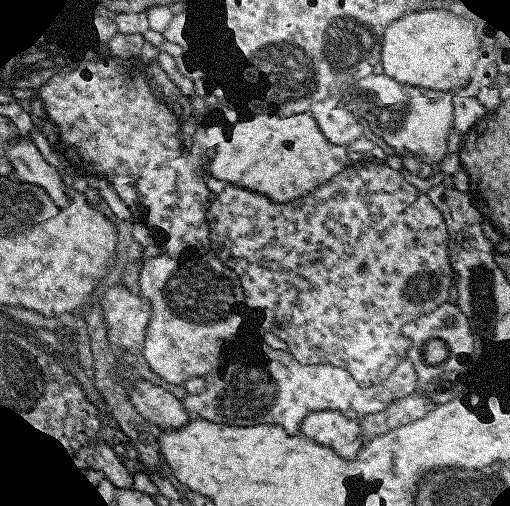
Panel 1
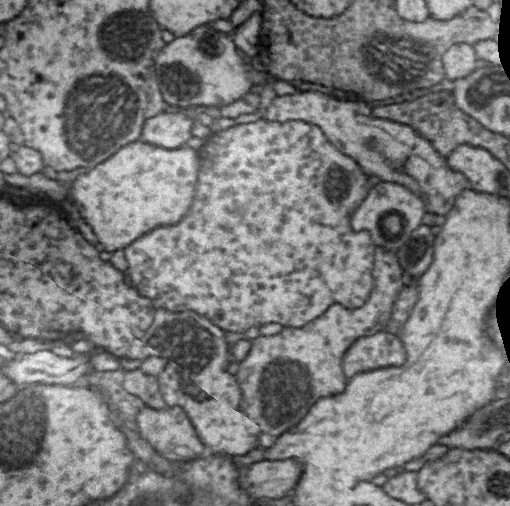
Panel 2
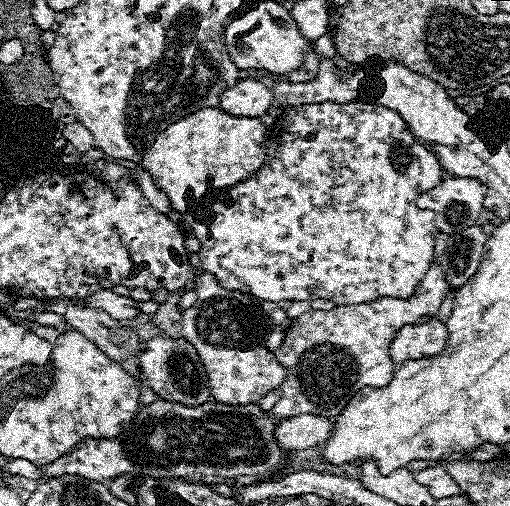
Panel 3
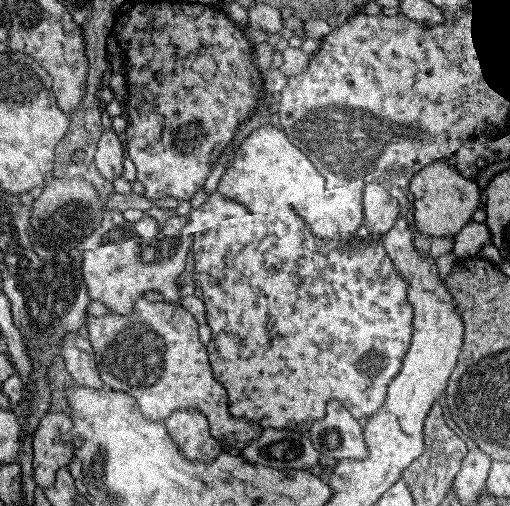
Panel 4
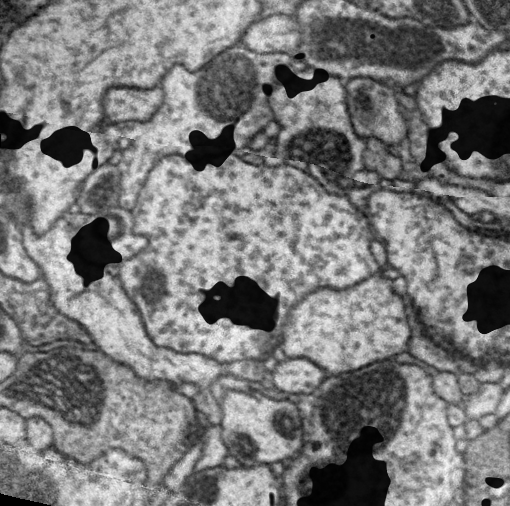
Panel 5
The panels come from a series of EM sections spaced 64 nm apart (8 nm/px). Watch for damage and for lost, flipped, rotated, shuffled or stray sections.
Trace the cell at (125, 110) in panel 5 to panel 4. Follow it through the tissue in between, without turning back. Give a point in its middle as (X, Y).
(189, 430)

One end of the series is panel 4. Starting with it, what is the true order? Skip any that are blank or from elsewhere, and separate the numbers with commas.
4, 3, 5, 2, 1

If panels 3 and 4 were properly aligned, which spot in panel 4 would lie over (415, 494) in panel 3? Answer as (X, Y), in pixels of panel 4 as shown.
(44, 474)

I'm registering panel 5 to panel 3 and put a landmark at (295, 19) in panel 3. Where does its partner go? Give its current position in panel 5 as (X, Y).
(232, 447)

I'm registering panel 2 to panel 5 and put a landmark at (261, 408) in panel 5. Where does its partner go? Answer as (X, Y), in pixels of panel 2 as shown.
(200, 87)

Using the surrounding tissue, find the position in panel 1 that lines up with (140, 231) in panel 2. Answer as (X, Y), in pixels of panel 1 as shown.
(253, 181)

